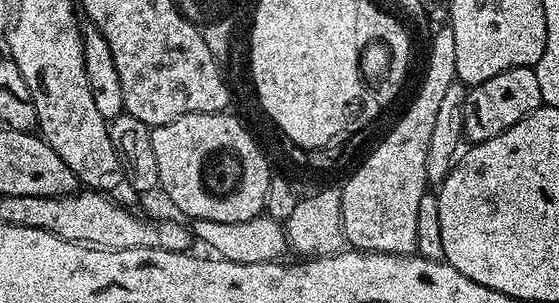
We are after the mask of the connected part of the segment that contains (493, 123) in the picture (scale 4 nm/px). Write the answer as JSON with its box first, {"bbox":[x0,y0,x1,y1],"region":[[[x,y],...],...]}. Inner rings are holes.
{"bbox":[464,67,543,144],"region":[[[513,67],[504,73],[496,73],[496,77],[488,77],[488,81],[473,84],[466,92],[464,101],[464,135],[471,144],[483,143],[504,129],[512,129],[516,121],[520,121],[537,107],[543,106],[540,97],[540,84],[536,81],[533,67]]]}

